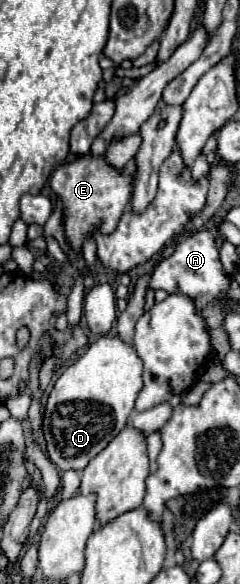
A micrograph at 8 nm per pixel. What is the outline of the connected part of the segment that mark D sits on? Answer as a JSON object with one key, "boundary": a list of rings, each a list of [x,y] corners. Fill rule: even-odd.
{"boundary":[[[100,335],[92,345],[88,345],[84,355],[80,355],[70,367],[60,373],[46,399],[44,437],[50,461],[60,471],[84,469],[90,459],[96,457],[126,427],[126,421],[138,399],[138,391],[142,391],[142,359],[138,359],[134,347],[118,339],[118,335]]]}

